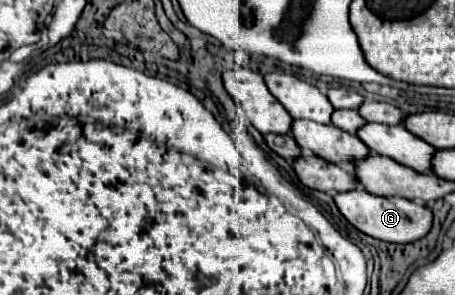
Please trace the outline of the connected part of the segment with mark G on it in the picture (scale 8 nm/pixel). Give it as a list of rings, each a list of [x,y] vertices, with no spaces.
[[[356,188],[350,192],[334,194],[334,202],[338,210],[344,214],[344,218],[356,226],[360,232],[384,240],[384,242],[396,242],[396,244],[408,244],[424,238],[432,228],[432,212],[426,206],[420,206],[406,198],[384,198],[374,196],[366,192],[364,188]]]

